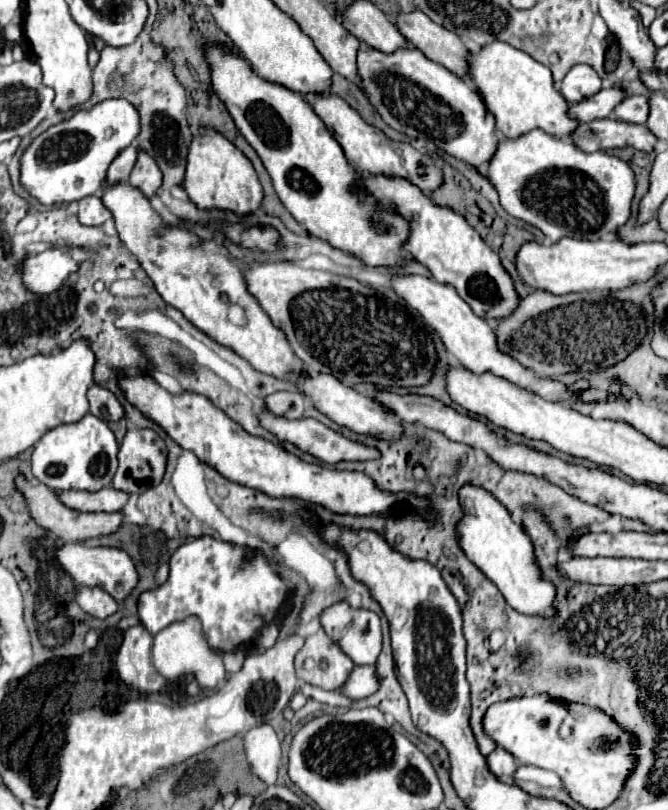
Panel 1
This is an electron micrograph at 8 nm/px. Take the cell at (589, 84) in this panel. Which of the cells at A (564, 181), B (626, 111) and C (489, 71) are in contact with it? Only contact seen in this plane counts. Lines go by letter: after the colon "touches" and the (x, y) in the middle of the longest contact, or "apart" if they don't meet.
A: apart
B: apart
C: touches (562, 95)

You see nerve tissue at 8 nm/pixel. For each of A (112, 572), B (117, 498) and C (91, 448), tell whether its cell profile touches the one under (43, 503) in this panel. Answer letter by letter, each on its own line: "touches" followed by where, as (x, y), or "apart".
A: touches (71, 542)
B: touches (81, 511)
C: touches (46, 485)

